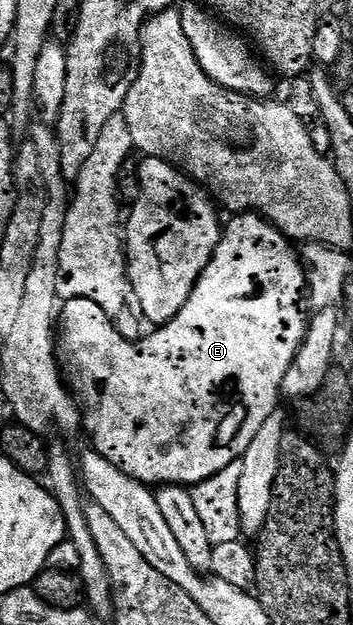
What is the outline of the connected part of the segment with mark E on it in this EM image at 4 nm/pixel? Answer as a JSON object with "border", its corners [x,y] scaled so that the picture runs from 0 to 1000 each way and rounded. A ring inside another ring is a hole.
{"border":[[[677,339],[663,344],[666,349],[654,357],[640,357],[637,366],[629,370],[620,389],[615,397],[603,403],[603,410],[592,416],[592,422],[581,429],[581,435],[558,448],[558,454],[547,461],[547,467],[535,474],[535,480],[524,486],[524,493],[513,493],[507,504],[490,512],[479,512],[467,520],[431,526],[425,531],[428,536],[419,541],[405,541],[394,549],[368,547],[371,541],[363,536],[346,536],[340,531],[331,531],[323,514],[303,504],[297,498],[286,493],[275,493],[275,486],[263,486],[263,480],[195,480],[193,483],[178,483],[173,494],[161,502],[161,560],[164,560],[164,574],[167,584],[173,587],[173,597],[178,602],[178,610],[198,629],[207,632],[227,658],[229,658],[229,682],[246,694],[258,699],[255,712],[272,720],[286,730],[297,730],[297,736],[309,736],[309,742],[331,742],[331,749],[343,749],[343,755],[354,755],[365,762],[377,762],[377,768],[402,771],[408,778],[422,778],[431,781],[448,781],[453,778],[524,778],[547,779],[561,771],[578,771],[603,763],[615,755],[626,755],[626,749],[649,749],[649,742],[680,738],[694,723],[694,717],[705,717],[705,710],[717,710],[717,698],[728,698],[728,691],[739,686],[739,678],[751,678],[751,672],[773,661],[782,661],[782,656],[790,653],[788,646],[796,645],[796,632],[802,629],[802,610],[807,608],[807,595],[819,595],[819,589],[830,582],[830,576],[841,570],[841,563],[853,557],[853,550],[864,544],[870,536],[870,518],[875,514],[873,498],[864,494],[864,466],[870,462],[870,442],[858,430],[858,422],[850,413],[850,408],[841,405],[841,400],[833,400],[827,382],[816,381],[810,374],[802,374],[788,368],[779,360],[742,342],[725,342],[720,339]]]}

